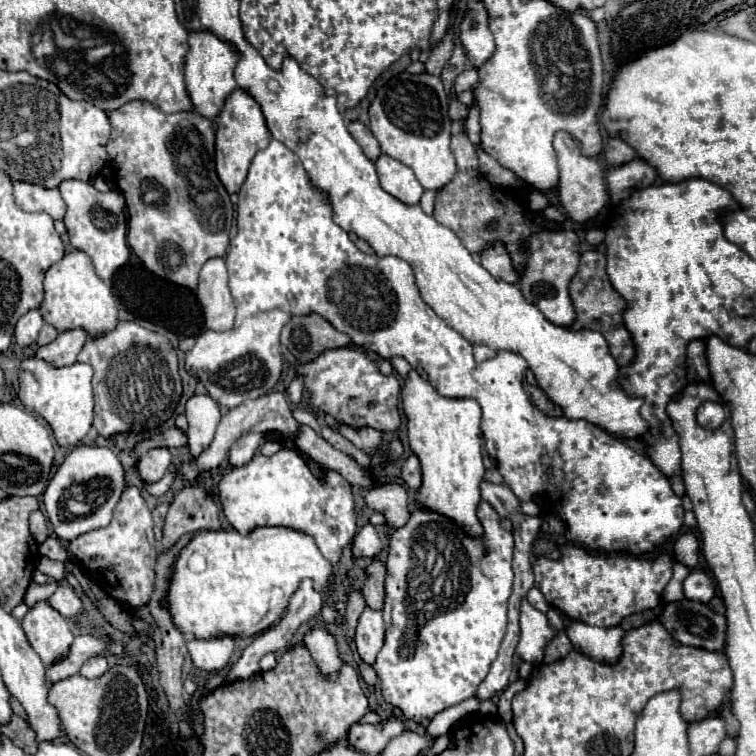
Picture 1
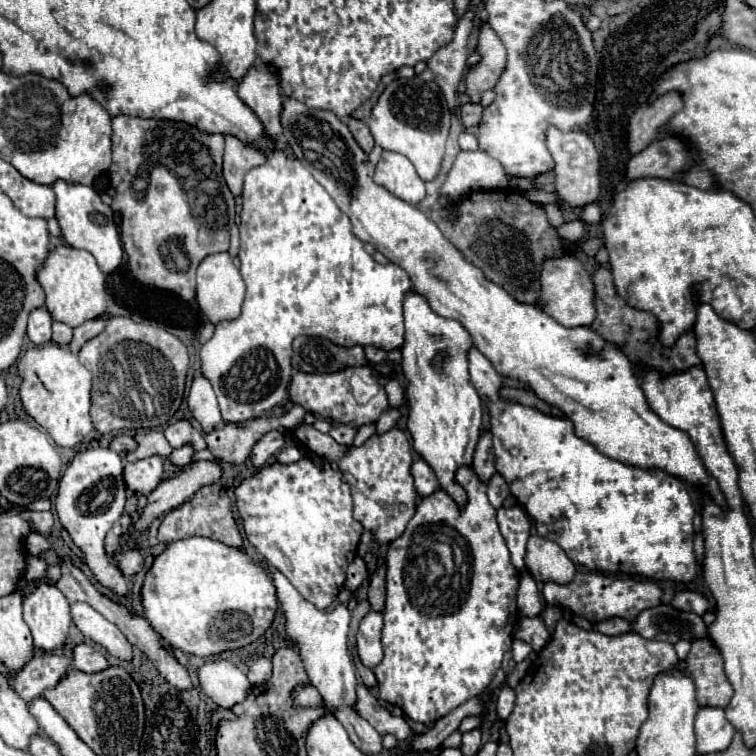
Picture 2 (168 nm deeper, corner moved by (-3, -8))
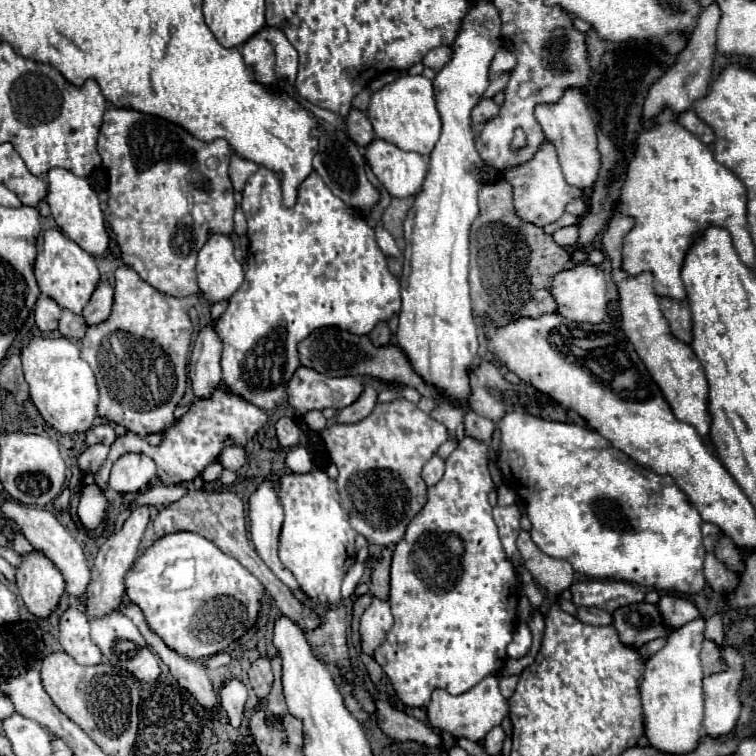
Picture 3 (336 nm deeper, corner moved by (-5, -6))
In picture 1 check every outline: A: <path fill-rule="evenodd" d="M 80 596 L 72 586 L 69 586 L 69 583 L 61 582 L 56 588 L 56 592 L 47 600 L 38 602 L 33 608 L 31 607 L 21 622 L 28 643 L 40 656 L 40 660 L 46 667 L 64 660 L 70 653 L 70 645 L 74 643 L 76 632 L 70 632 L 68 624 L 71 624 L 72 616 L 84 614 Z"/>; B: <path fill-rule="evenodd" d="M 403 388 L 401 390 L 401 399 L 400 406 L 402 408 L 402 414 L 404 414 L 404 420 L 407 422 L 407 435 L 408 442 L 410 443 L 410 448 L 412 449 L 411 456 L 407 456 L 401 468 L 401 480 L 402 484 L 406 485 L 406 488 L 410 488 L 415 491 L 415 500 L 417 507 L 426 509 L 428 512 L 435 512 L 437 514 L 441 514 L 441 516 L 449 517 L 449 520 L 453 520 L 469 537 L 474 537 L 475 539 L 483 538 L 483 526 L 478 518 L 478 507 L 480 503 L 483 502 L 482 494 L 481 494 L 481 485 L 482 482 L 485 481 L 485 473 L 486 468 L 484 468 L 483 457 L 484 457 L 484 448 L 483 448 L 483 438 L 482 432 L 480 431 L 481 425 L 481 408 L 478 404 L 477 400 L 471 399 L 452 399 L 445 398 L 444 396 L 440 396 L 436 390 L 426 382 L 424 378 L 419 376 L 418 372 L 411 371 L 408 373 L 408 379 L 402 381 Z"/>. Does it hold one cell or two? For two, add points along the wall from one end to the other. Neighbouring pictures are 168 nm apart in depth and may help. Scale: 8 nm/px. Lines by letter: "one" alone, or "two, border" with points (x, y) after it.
A: two, border (44, 601), (57, 611), (70, 620)
B: two, border (412, 453), (419, 462), (421, 474), (421, 483), (414, 490)

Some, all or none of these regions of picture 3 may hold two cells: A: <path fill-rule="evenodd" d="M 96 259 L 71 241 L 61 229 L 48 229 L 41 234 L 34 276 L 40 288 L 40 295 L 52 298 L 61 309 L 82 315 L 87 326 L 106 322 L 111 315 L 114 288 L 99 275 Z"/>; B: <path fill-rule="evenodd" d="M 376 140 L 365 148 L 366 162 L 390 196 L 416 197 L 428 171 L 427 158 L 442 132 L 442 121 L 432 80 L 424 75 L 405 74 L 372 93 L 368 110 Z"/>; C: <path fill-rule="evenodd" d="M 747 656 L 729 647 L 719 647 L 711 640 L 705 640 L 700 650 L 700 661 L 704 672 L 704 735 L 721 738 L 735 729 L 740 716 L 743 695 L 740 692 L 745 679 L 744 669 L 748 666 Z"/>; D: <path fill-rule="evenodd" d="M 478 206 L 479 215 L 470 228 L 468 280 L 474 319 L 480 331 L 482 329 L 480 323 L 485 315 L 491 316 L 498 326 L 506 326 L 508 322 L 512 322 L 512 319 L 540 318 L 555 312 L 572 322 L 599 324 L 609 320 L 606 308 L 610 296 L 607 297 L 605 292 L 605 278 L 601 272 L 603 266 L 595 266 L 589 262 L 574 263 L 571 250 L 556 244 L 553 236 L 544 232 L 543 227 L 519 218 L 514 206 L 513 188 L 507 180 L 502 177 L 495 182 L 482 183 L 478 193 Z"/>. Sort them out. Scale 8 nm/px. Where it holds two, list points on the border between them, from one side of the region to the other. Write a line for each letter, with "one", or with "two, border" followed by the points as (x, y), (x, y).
A: two, border (102, 278), (82, 309), (82, 314)
B: two, border (376, 139), (380, 138), (393, 143), (403, 150), (420, 153), (426, 158)
C: two, border (721, 647), (720, 651), (727, 668), (724, 671), (704, 677)
D: two, border (575, 265), (560, 270), (551, 279), (548, 286), (548, 292), (554, 300), (557, 311)

